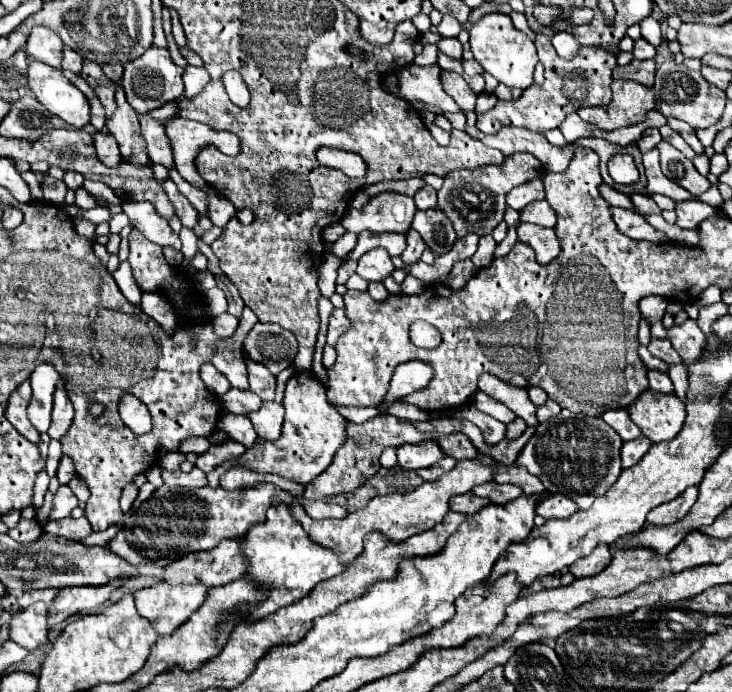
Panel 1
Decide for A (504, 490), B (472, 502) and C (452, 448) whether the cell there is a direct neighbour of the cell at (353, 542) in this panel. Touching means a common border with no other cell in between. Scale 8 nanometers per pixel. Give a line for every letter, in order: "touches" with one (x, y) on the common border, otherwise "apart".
A: touches (482, 483)
B: touches (456, 495)
C: touches (467, 459)

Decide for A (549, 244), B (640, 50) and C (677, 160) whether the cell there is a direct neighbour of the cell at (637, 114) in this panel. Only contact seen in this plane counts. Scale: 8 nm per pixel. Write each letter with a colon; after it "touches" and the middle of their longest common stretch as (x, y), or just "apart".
A: apart
B: apart
C: apart

